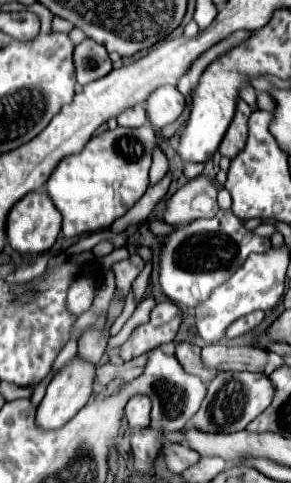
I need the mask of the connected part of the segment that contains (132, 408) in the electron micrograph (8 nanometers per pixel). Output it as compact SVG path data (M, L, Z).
M144 395L132 397L132 401L126 405L128 427L130 427L132 431L150 427L150 409L152 409L152 403L150 403L148 397L144 397Z

